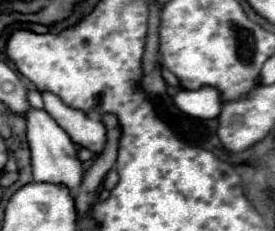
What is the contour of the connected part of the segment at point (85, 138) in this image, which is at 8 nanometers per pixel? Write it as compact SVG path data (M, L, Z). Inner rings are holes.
M43 93L43 103L45 111L57 121L59 127L63 127L73 143L87 147L93 153L101 153L105 145L105 125L95 119L85 115L83 111L67 107L57 95L53 93Z

